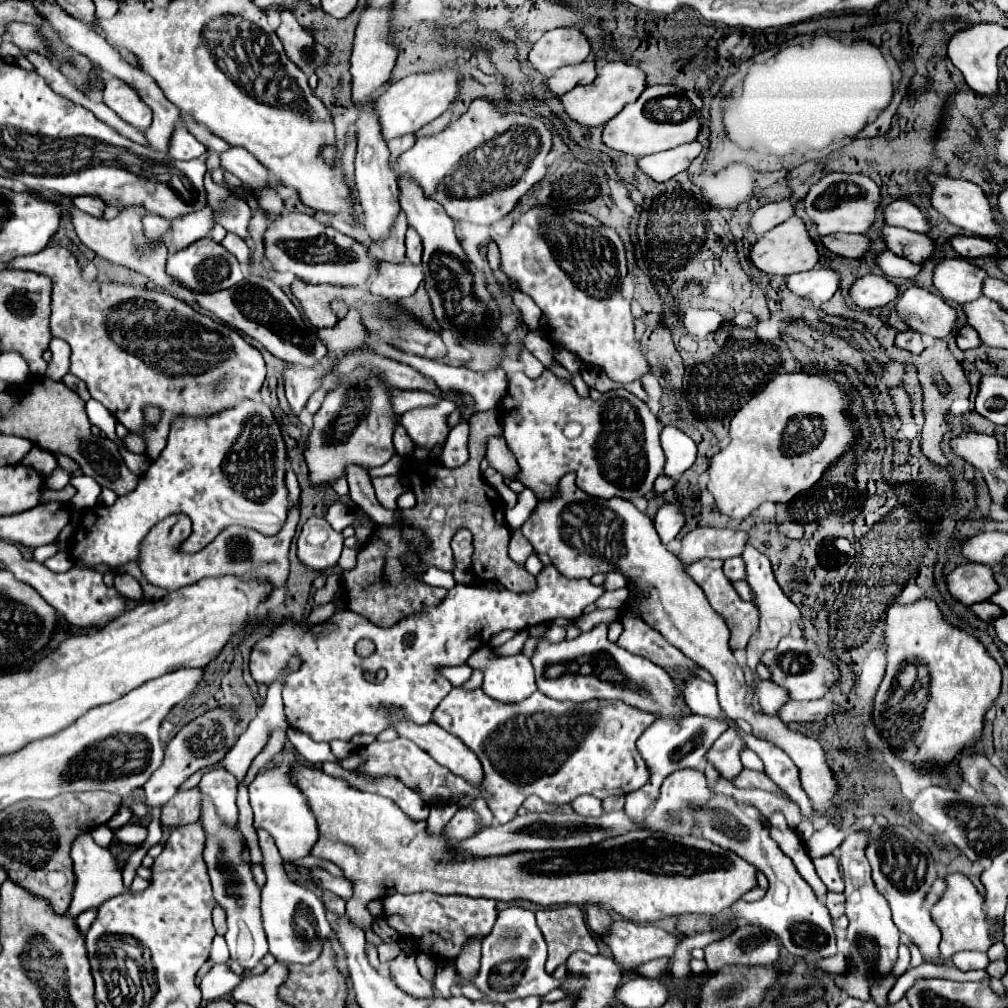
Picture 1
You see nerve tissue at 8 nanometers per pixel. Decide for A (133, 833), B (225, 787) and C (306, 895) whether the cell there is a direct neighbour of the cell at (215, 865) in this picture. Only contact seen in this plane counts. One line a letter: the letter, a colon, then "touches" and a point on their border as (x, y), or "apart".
A: apart
B: touches (217, 809)
C: touches (262, 919)

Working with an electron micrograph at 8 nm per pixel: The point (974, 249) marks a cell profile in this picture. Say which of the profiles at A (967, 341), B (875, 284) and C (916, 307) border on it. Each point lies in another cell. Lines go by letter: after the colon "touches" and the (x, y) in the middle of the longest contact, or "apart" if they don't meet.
A: apart
B: apart
C: apart

